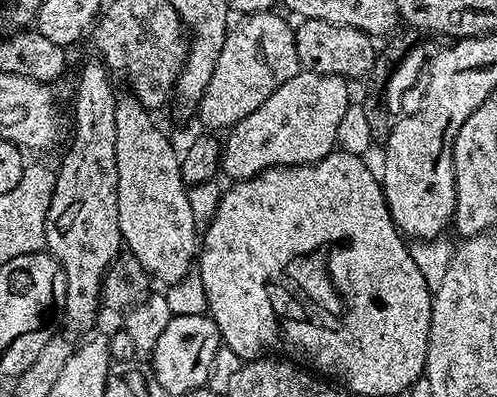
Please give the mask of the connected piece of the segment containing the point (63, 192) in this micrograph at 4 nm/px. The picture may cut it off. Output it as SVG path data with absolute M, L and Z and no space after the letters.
M92 56L79 70L79 83L75 86L75 139L72 140L71 147L68 148L67 155L63 158L63 163L57 166L55 170L55 187L53 188L53 196L49 200L49 212L45 216L46 253L52 254L61 264L61 268L65 272L67 291L65 292L65 304L63 305L62 317L65 319L65 322L67 318L68 324L75 330L87 330L94 324L95 317L98 316L99 310L101 311L103 277L107 275L107 270L111 267L111 263L119 257L121 247L123 246L121 224L117 220L117 156L115 155L115 137L117 136L117 128L115 127L115 103L117 101L117 93L115 94L114 88L111 87L110 76L112 77L108 67L95 56Z

